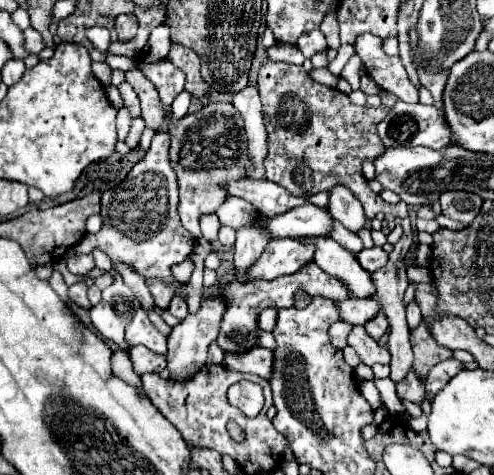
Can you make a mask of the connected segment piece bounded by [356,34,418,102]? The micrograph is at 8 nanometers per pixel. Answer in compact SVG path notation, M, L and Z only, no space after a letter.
M362 34L356 40L356 54L362 58L368 76L386 92L396 94L404 102L418 102L418 90L408 80L398 56L386 56L382 40L374 34Z

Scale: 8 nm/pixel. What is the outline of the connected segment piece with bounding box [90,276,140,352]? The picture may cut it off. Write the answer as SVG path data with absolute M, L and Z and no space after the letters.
M116 276L116 282L110 284L106 290L102 290L102 300L96 306L92 306L90 318L96 332L104 340L114 342L118 348L128 352L130 346L126 344L124 338L118 336L124 336L126 324L130 324L138 308L140 304L134 292L128 290L128 286L120 280L120 276Z

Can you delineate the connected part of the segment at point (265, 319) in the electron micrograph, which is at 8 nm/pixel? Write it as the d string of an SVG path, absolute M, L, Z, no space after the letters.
M266 308L260 312L260 318L258 318L258 324L264 332L272 332L274 330L274 324L276 324L276 318L278 318L278 310L276 308Z

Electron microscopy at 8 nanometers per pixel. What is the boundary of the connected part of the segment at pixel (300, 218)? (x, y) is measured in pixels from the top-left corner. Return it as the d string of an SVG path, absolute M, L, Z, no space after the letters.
M306 204L294 208L286 214L266 218L268 230L272 238L288 238L288 236L330 236L334 218L328 208L318 208L314 204Z

